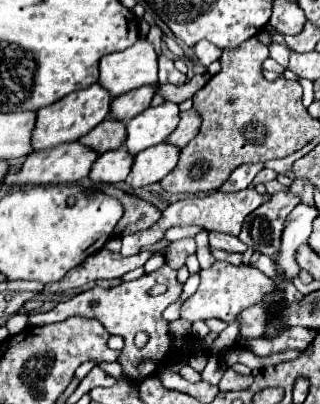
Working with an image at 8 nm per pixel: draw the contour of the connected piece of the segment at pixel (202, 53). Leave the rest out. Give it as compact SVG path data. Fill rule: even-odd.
M199 41L197 45L193 45L193 53L195 53L199 65L203 65L203 67L209 67L215 59L221 57L221 49L217 49L209 41Z

